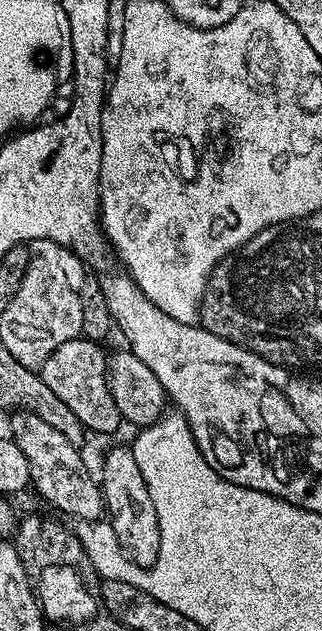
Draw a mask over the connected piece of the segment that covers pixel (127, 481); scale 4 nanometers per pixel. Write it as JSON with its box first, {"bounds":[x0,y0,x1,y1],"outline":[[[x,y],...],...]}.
{"bounds":[102,445,158,568],"outline":[[[131,445],[112,446],[104,458],[104,478],[102,477],[104,504],[107,513],[112,514],[110,528],[118,536],[120,550],[129,562],[145,568],[158,560],[158,512],[154,512],[154,500],[150,500],[150,488],[142,480],[138,460],[134,460]]]}

